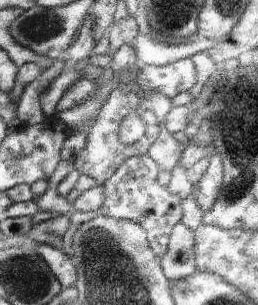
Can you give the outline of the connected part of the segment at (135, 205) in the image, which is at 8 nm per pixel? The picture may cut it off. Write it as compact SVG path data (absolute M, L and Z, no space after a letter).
M147 154L126 159L116 174L103 183L106 198L100 208L100 214L114 218L128 218L142 224L142 228L146 228L148 232L150 244L154 244L154 252L158 252L158 256L161 257L166 254L171 230L181 221L183 212L181 198L158 183L159 170L154 159Z

